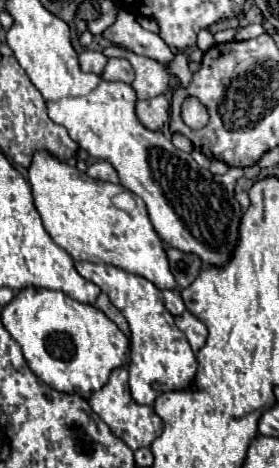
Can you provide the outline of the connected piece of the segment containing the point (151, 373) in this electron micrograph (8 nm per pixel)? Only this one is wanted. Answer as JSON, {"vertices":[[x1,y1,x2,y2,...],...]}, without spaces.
{"vertices":[[75,262,77,272,91,280,109,296,109,300,121,310,131,328,131,360,129,360,129,388,137,404,153,404,155,398,167,390,193,388,193,376,197,370,195,354,185,334,175,326,173,316,165,310,161,290,143,276,125,272,109,264]]}

